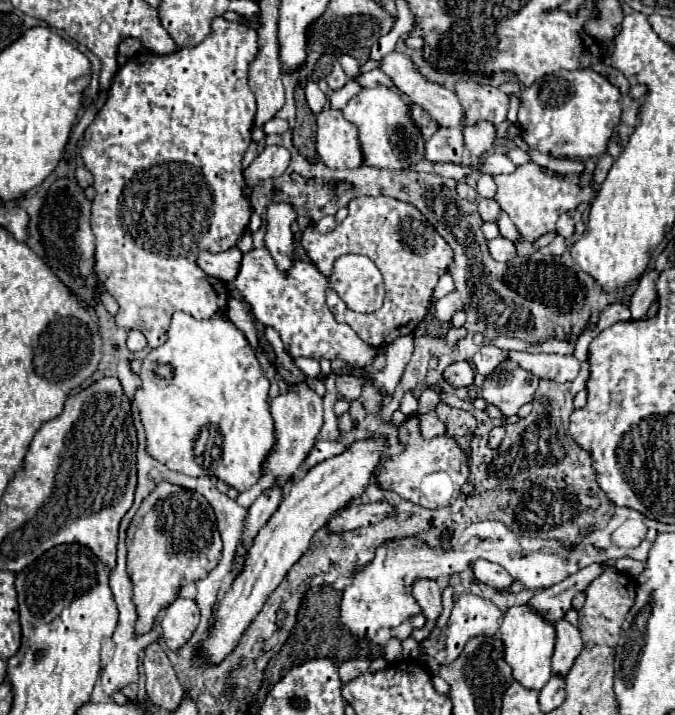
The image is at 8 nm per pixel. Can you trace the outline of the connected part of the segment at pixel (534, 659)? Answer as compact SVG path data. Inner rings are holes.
M527 603L511 607L501 623L501 639L505 643L505 661L513 667L513 677L527 689L541 691L551 677L551 657L555 647L555 623L549 623L541 613Z

